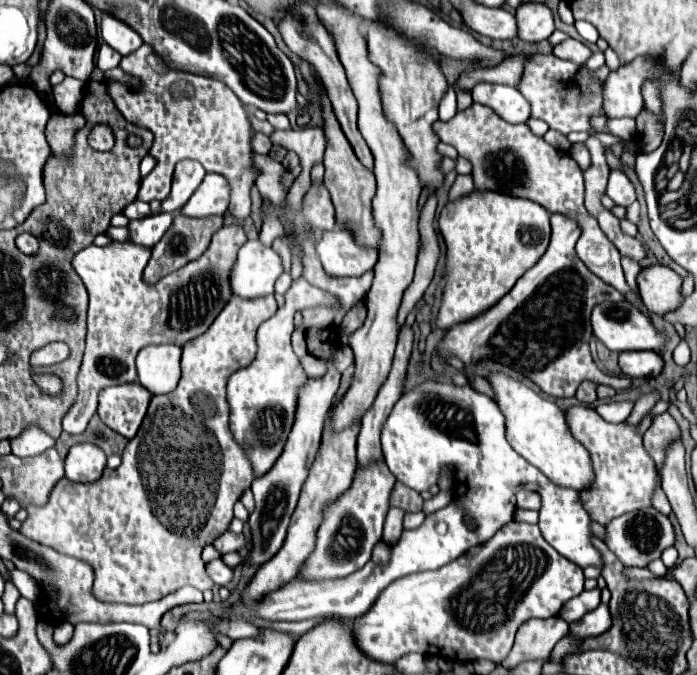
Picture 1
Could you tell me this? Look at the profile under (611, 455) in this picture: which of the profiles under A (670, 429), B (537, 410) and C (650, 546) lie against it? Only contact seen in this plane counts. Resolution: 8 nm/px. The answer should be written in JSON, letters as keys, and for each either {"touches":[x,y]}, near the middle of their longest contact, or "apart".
{"A":{"touches":[649,455]},"B":{"touches":[586,449]},"C":{"touches":[626,512]}}

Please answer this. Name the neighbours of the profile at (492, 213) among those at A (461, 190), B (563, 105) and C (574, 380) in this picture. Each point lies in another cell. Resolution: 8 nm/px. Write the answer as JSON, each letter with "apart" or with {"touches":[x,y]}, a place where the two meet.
{"A":{"touches":[462,197]},"B":"apart","C":{"touches":[514,284]}}

